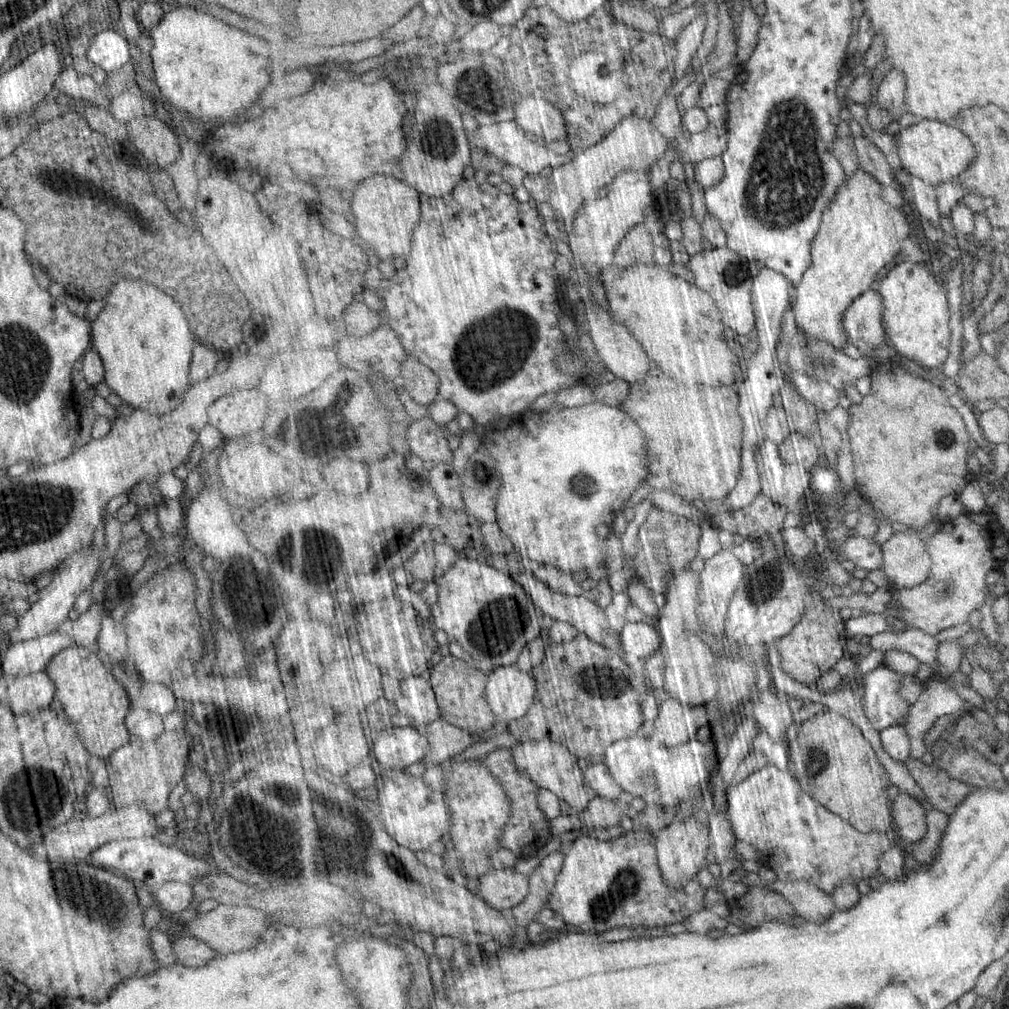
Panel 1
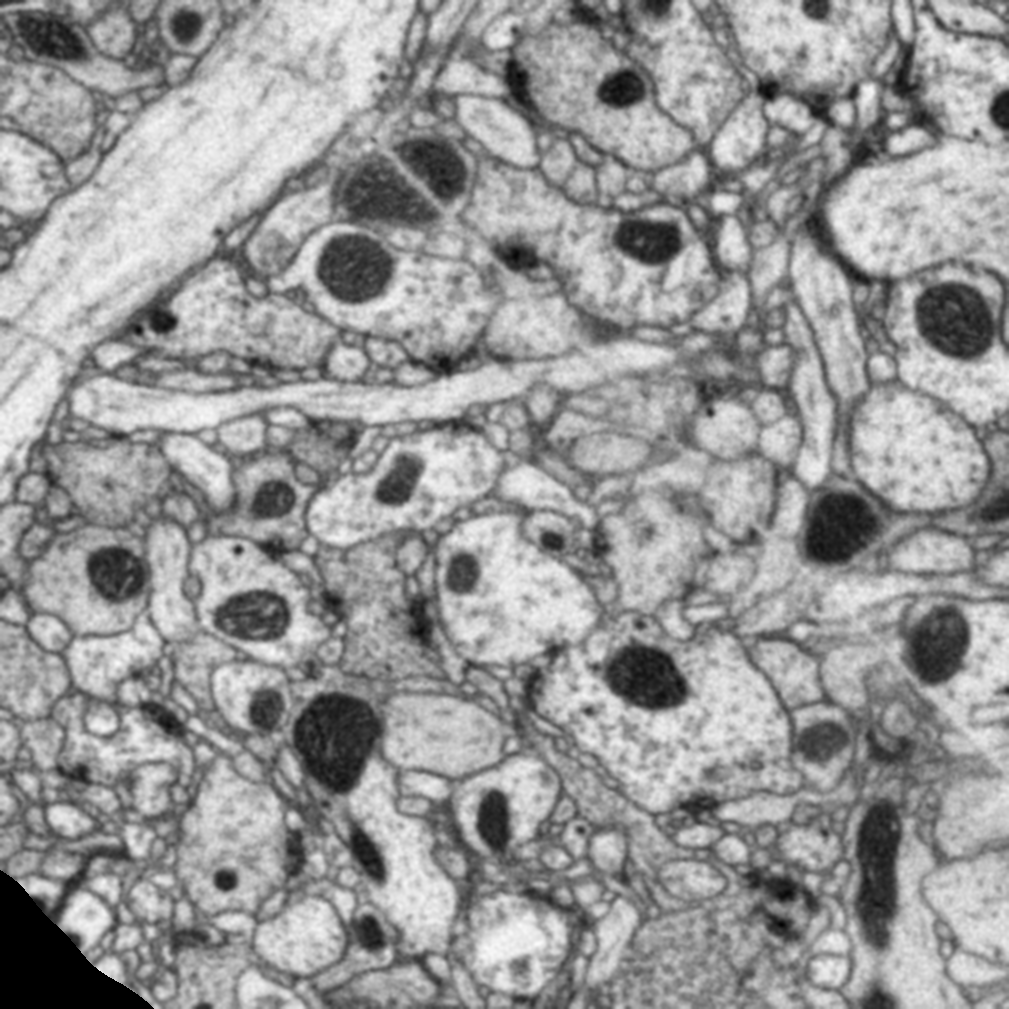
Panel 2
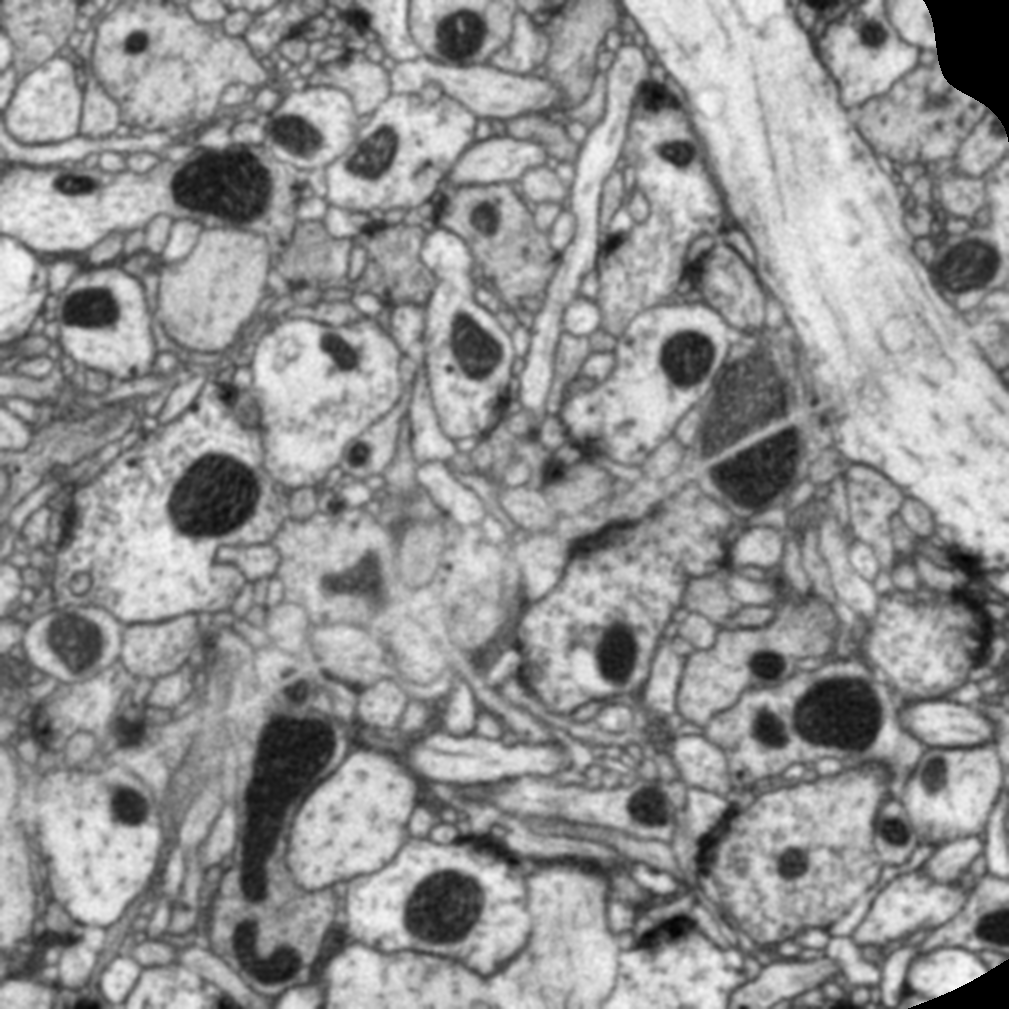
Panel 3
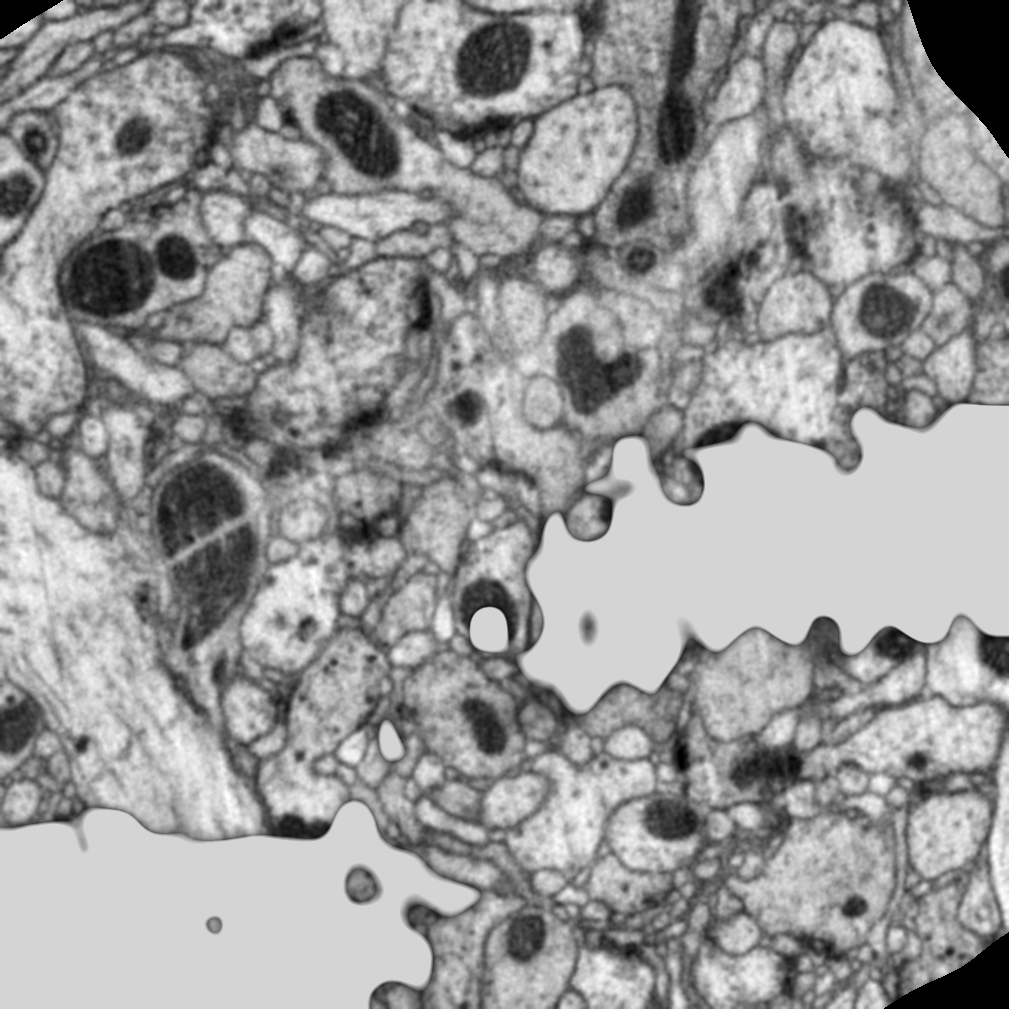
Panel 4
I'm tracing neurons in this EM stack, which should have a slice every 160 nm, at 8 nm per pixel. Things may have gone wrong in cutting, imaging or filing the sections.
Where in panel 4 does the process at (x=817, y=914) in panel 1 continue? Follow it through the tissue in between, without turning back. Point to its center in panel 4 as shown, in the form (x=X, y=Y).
(x=403, y=1003)

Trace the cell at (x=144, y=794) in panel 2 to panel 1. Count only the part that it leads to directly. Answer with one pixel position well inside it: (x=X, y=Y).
(x=964, y=550)

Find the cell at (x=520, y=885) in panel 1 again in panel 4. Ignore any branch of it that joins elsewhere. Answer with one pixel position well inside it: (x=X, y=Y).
(x=249, y=712)

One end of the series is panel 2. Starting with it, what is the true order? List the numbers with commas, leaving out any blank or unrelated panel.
2, 3, 4, 1

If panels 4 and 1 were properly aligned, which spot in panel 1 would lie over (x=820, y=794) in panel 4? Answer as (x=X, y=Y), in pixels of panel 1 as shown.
(x=822, y=424)

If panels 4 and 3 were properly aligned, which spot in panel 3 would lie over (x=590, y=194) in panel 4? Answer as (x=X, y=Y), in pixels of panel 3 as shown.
(x=351, y=764)

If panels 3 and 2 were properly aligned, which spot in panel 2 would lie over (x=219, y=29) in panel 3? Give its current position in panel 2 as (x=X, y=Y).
(x=180, y=809)

